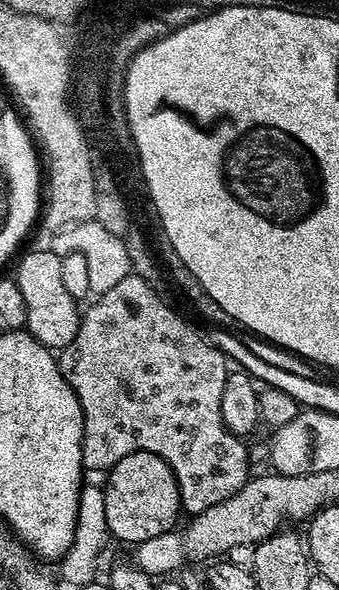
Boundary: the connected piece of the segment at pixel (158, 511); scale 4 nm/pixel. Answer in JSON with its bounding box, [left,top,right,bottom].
[104,452,180,546]

